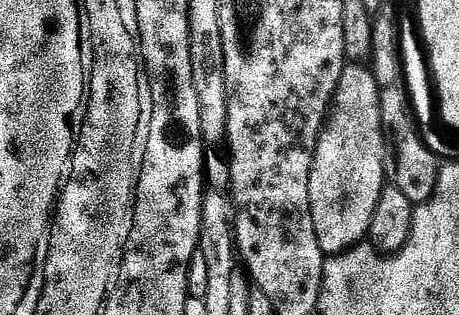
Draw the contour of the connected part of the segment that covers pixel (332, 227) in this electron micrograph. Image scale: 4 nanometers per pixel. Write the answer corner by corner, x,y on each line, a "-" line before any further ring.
366,66
346,68
336,82
342,92
336,88
332,92
334,106
328,114
334,120
325,123
322,141
315,146
314,152
312,148
314,165
308,168
310,213
316,238
326,254
345,252
369,237
376,202
380,202
380,194
388,184
388,144
386,140
386,144
382,141
384,127
373,71

